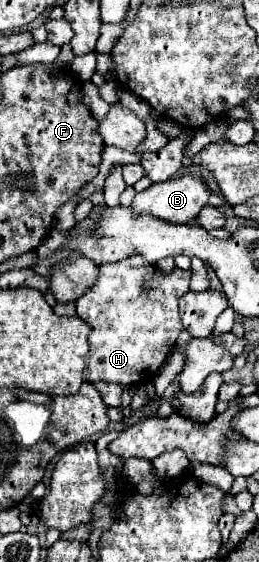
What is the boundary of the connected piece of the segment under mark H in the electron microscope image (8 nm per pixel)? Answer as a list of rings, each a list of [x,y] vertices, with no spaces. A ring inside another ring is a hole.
[[[139,254],[119,262],[99,264],[93,286],[75,300],[77,316],[93,328],[89,336],[89,356],[83,380],[91,384],[97,380],[117,382],[121,386],[137,386],[143,384],[143,380],[153,380],[181,334],[177,302],[189,292],[189,282],[191,270],[173,268],[171,272],[163,272],[157,264],[143,260]],[[129,264],[131,268],[139,264],[135,268],[135,278],[141,278],[141,284],[145,282],[151,286],[131,300],[127,300]]]

